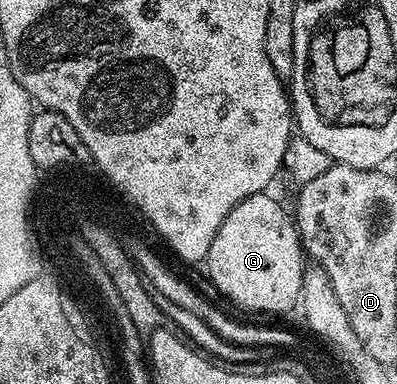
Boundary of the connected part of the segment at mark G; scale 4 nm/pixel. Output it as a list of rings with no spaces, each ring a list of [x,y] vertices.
[[[264,191],[253,195],[252,197],[247,197],[241,203],[237,203],[233,207],[233,211],[229,211],[229,215],[225,219],[225,223],[221,223],[221,227],[217,231],[217,235],[213,239],[213,243],[209,247],[207,252],[207,259],[205,262],[205,268],[207,268],[207,273],[211,276],[211,281],[228,297],[231,301],[236,301],[236,306],[242,307],[244,309],[255,309],[259,313],[273,313],[276,315],[283,315],[286,309],[296,308],[297,302],[300,300],[303,291],[303,270],[305,268],[305,254],[303,251],[303,245],[299,242],[299,230],[295,227],[295,222],[293,220],[292,214],[287,213],[270,197],[270,192]]]

